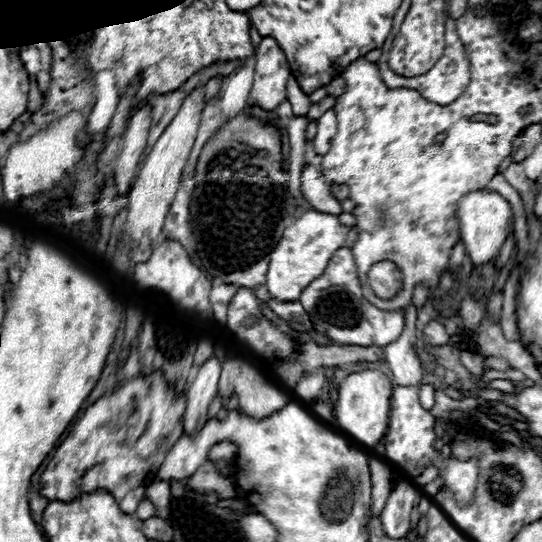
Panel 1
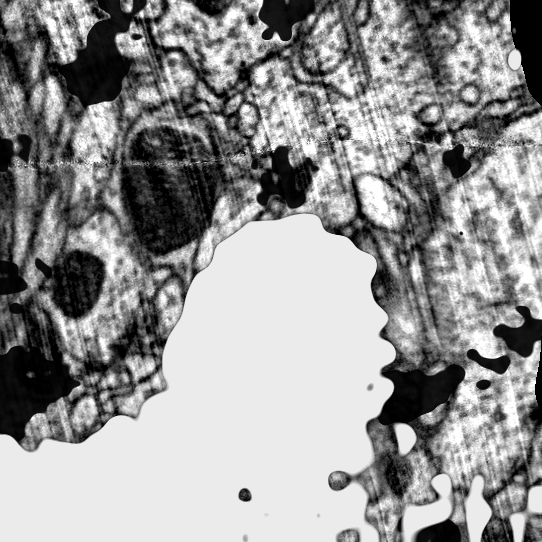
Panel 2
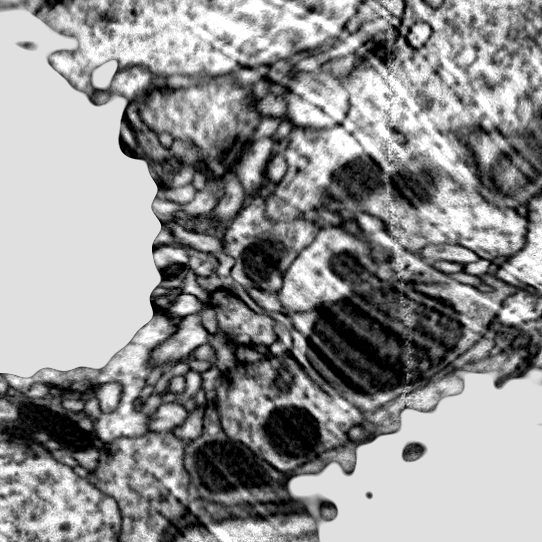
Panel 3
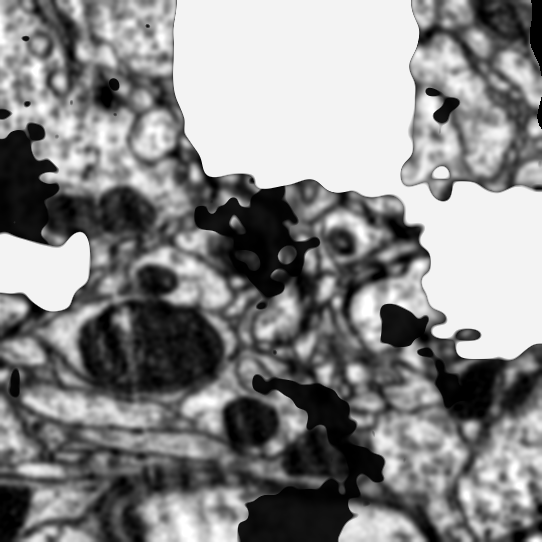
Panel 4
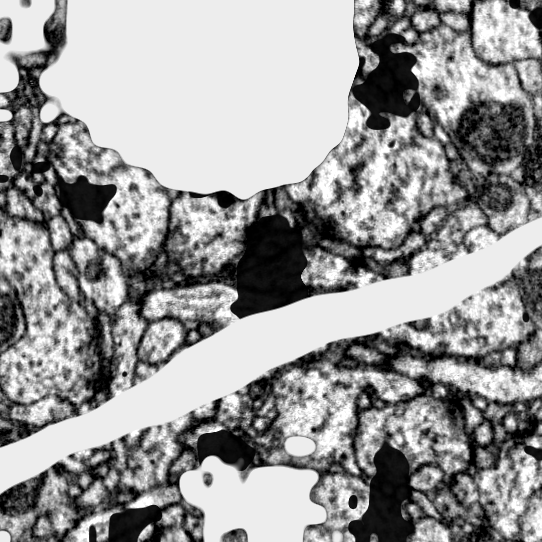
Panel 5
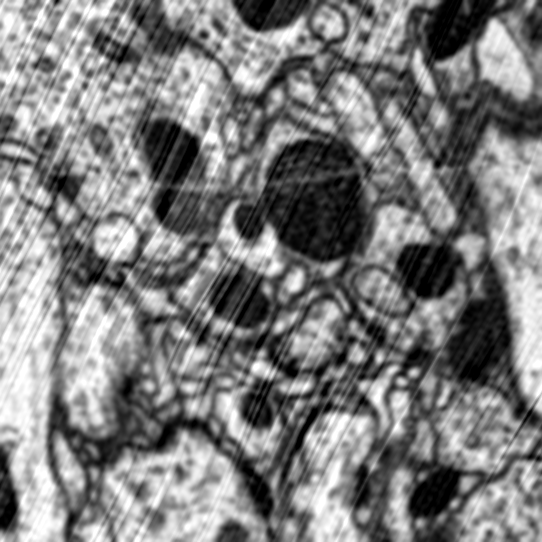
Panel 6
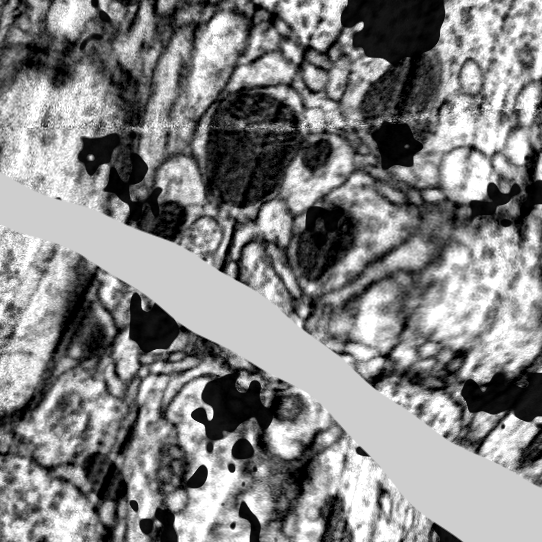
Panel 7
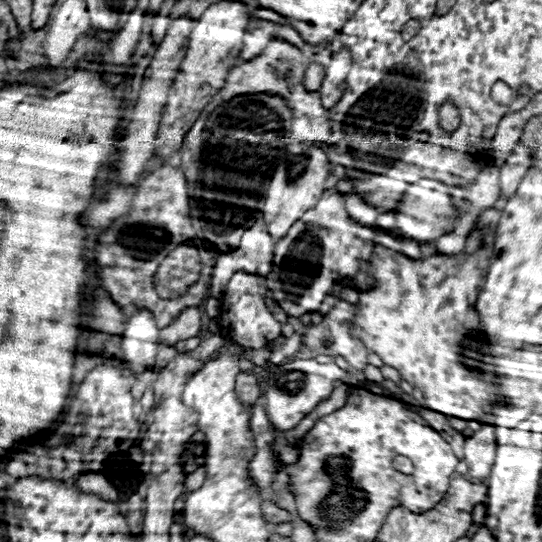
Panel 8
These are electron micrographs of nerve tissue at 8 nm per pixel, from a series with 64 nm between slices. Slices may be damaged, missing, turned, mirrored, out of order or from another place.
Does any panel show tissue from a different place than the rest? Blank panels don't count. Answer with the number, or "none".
5

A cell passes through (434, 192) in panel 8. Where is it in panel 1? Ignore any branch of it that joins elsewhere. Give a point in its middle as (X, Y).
(485, 222)

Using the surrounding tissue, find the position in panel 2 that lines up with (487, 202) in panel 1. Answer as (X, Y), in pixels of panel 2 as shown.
(385, 193)

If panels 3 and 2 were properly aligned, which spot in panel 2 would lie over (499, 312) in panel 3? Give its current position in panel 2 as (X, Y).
(176, 96)

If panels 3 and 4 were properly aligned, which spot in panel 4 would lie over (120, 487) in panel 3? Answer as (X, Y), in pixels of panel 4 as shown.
(448, 464)

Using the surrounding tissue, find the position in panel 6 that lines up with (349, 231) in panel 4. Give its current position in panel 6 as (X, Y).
(244, 420)

